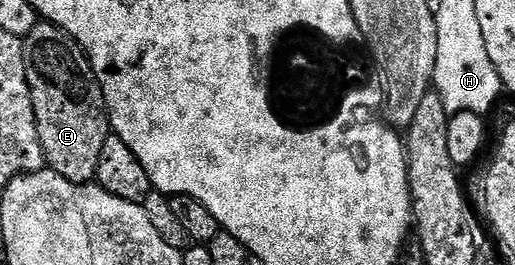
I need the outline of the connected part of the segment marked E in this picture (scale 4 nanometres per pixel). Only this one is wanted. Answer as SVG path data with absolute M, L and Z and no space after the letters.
M38 22L30 34L23 37L26 58L26 82L34 102L34 118L38 138L42 142L45 165L75 184L91 184L96 179L98 158L110 135L104 95L96 75L84 54L60 28Z

